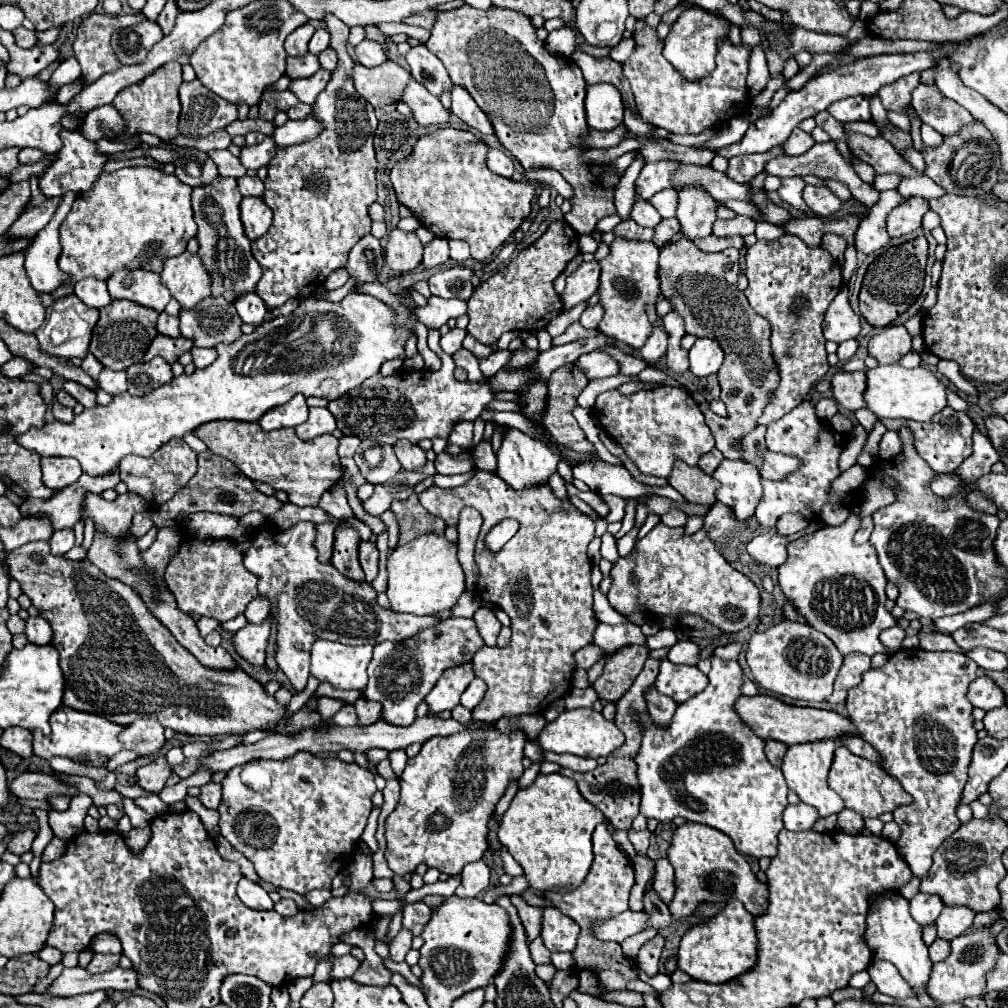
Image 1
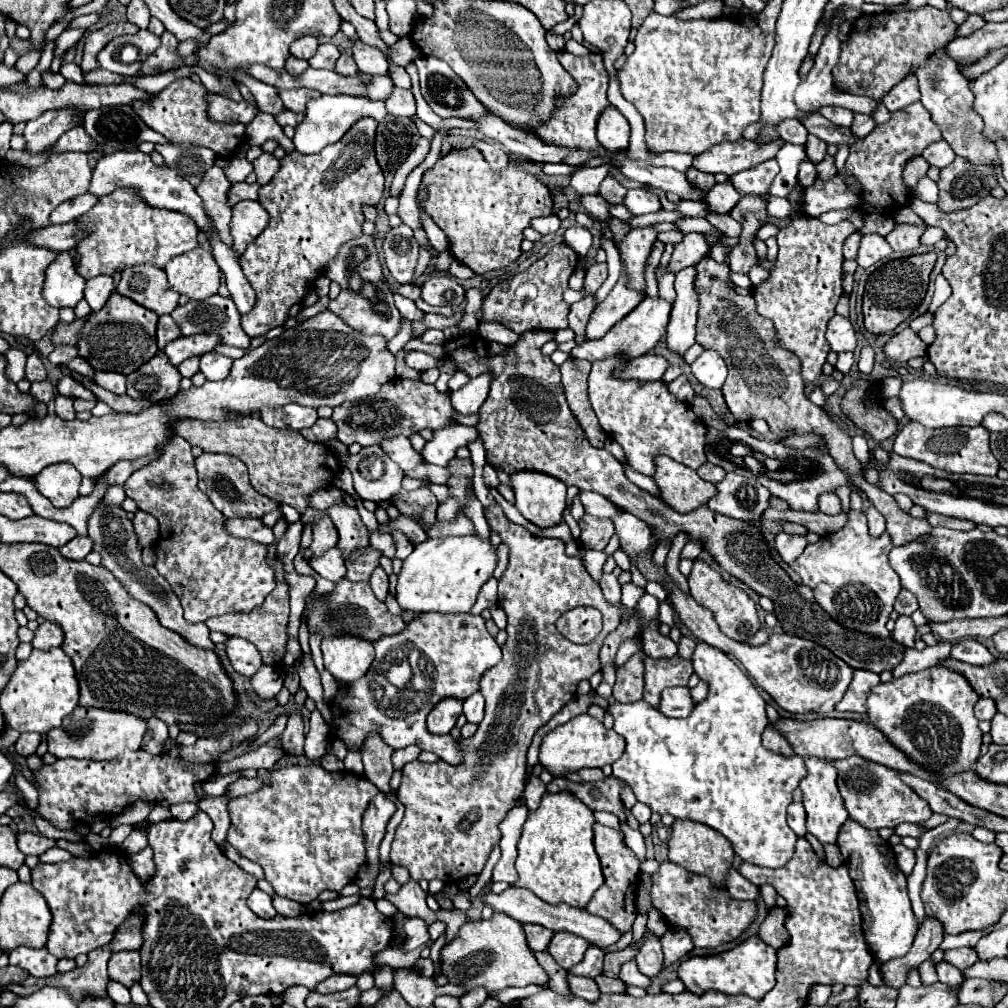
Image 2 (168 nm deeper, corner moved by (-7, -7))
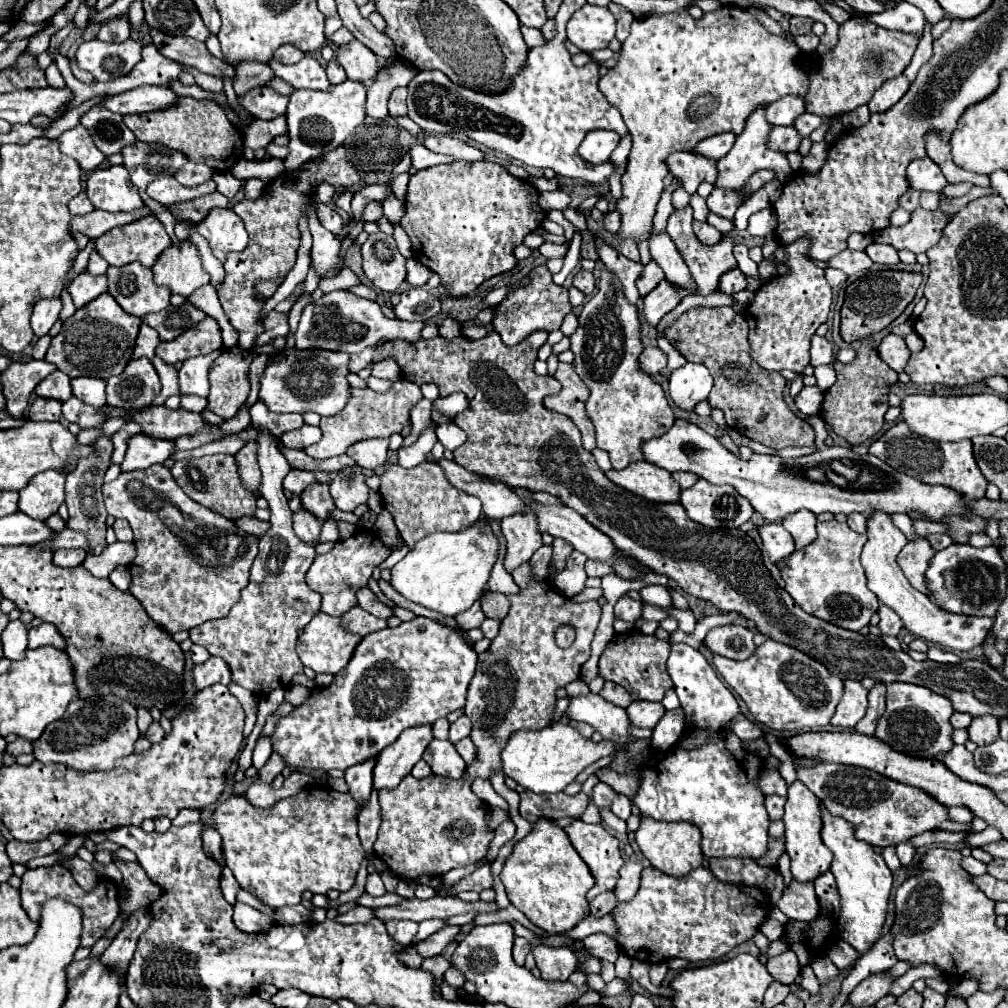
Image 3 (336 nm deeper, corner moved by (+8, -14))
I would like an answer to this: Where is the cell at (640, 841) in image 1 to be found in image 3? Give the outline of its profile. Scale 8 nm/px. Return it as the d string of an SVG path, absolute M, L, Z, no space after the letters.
M599 782L593 788L593 802L598 809L610 809L613 799L618 795L616 791L603 782Z

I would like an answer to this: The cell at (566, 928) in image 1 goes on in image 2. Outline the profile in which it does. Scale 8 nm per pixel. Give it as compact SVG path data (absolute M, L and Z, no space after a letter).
M557 932L549 944L549 954L555 958L555 962L559 966L563 966L565 970L569 970L571 966L579 964L585 956L585 950L589 948L591 944L587 944L587 940L575 936L575 934L569 934L569 932Z

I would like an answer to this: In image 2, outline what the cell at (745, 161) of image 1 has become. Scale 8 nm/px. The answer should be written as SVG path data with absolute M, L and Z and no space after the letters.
M725 182L725 184L715 184L707 198L705 198L705 204L707 204L707 210L713 212L713 214L727 214L737 202L739 202L739 192L731 186L731 182Z

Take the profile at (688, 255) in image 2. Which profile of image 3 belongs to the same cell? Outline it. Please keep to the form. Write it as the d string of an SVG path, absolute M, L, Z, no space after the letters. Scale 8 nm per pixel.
M650 261L650 263L644 267L640 279L636 281L636 287L638 287L640 295L644 297L644 295L648 295L648 293L650 293L662 279L664 279L664 271L662 271L662 267L660 267L656 261Z

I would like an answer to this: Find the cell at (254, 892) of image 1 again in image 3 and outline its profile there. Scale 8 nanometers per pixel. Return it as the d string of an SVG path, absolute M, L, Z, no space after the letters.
M236 903L234 905L234 923L240 931L246 933L264 933L268 931L268 927L272 927L274 919L260 913L258 909L252 909L250 905L244 903Z

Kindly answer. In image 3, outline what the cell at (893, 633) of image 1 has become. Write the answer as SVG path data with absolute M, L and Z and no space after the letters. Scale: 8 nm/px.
M880 605L878 613L880 613L880 623L878 623L878 627L880 627L882 635L892 635L892 637L896 637L896 635L900 633L900 629L902 629L902 619L900 619L890 607L884 607L884 605Z

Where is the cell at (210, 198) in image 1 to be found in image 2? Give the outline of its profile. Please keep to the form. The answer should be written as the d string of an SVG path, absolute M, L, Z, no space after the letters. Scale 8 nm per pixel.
M213 164L213 168L209 168L203 174L201 184L197 186L197 192L203 198L207 214L213 220L213 224L215 224L215 228L219 232L219 238L227 246L231 246L231 234L229 234L231 206L227 204L229 188L231 188L231 182L225 178L223 168L219 168L217 164Z

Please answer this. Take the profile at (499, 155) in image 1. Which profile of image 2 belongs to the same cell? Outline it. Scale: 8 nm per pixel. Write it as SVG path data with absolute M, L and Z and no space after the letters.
M479 141L476 148L481 150L481 154L485 156L485 160L489 162L489 166L493 170L503 170L503 168L509 166L509 158L507 158L501 144L489 144L489 142Z

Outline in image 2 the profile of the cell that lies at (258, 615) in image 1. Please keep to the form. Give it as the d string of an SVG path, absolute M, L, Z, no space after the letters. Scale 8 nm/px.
M275 554L275 580L277 580L275 590L271 592L271 596L267 596L267 600L263 604L259 604L259 608L253 608L251 612L239 612L239 614L233 612L227 616L217 616L217 618L211 618L205 622L209 630L217 630L217 632L223 632L225 636L239 636L239 638L253 642L263 658L263 664L269 664L269 666L279 666L283 662L285 646L289 640L289 634L287 634L289 584L285 580L285 568L283 568L283 562L279 560L279 554Z

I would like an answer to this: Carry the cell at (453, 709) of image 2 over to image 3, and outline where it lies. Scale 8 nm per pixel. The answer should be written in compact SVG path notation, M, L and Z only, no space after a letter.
M418 725L406 729L392 745L388 745L378 757L374 767L374 789L396 787L404 775L422 759L428 743L434 739L432 725Z

